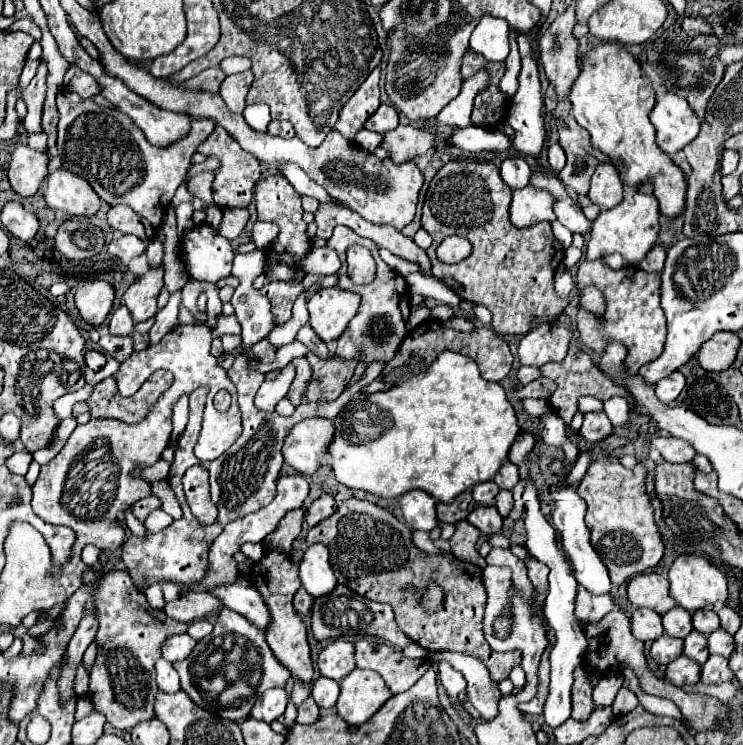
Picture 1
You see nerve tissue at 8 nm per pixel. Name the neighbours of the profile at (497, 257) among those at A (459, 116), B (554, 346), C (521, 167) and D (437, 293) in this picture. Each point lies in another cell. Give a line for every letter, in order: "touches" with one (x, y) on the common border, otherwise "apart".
A: apart
B: touches (540, 323)
C: touches (503, 180)
D: touches (447, 286)

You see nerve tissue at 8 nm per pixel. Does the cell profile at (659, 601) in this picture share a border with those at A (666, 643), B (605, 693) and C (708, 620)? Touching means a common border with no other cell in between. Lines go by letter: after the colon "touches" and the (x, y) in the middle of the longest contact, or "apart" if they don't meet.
A: apart
B: apart
C: apart

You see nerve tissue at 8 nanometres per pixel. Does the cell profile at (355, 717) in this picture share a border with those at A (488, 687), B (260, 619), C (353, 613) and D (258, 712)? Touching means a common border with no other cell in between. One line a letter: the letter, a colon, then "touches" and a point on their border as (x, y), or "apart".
A: apart
B: apart
C: apart
D: apart

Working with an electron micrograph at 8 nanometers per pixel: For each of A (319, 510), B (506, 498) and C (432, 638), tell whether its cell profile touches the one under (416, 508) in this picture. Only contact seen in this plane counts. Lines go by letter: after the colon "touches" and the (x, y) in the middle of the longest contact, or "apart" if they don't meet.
A: apart
B: apart
C: touches (405, 523)

